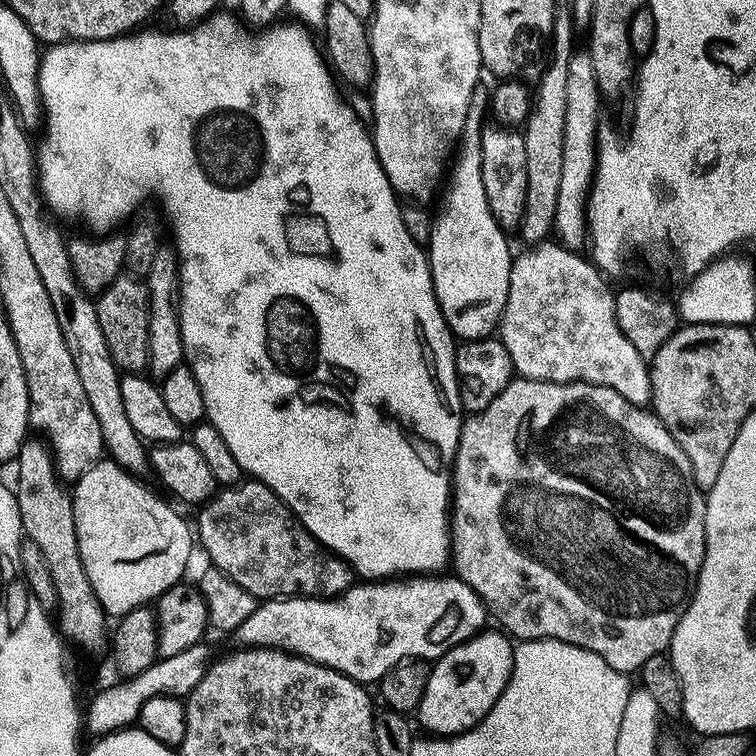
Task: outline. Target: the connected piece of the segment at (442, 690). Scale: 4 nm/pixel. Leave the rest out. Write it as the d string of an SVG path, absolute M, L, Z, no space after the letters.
M485 630L462 646L451 648L442 659L435 661L430 686L418 713L425 733L436 738L461 736L478 727L494 710L498 698L506 690L514 674L516 648L503 631Z

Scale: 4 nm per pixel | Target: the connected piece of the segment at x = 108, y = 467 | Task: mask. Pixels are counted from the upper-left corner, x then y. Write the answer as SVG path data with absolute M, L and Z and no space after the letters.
M99 462L81 477L74 488L72 505L78 526L82 566L86 566L90 586L94 586L94 594L100 599L100 605L112 618L125 616L159 601L161 596L187 577L184 575L187 574L188 563L192 560L193 529L191 532L187 522L144 483L143 479L132 476L122 466Z

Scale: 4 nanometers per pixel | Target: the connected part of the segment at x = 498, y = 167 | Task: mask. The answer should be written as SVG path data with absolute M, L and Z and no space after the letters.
M503 126L485 127L482 138L482 183L486 185L486 198L490 202L490 210L505 233L512 234L521 227L527 210L527 160L526 142L519 131Z

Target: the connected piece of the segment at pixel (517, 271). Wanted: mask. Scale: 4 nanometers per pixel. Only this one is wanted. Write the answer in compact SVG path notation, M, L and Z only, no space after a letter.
M559 242L537 243L531 250L515 257L512 261L512 273L510 274L510 298L506 302L504 319L498 329L499 339L503 340L506 350L510 350L513 369L525 380L545 380L555 384L597 384L618 390L622 398L626 398L631 404L644 406L652 399L652 373L650 364L639 354L638 350L630 344L630 341L623 334L616 321L616 298L617 293L608 285L609 281L599 268L592 262L580 257L581 253L576 250L569 250Z

